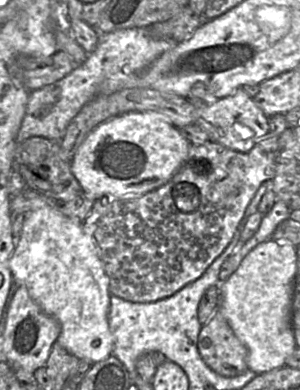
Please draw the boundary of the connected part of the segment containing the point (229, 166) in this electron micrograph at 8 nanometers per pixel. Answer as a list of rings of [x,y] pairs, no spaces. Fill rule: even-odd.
[[[212,141],[203,145],[190,144],[188,155],[178,172],[163,186],[133,200],[120,200],[113,197],[102,197],[94,201],[90,214],[83,222],[86,233],[91,235],[97,247],[109,278],[109,291],[123,300],[134,303],[155,302],[172,296],[187,284],[201,277],[213,261],[219,257],[231,242],[245,211],[258,188],[266,181],[272,181],[276,174],[276,154],[262,151],[257,144],[247,153],[230,150]]]

